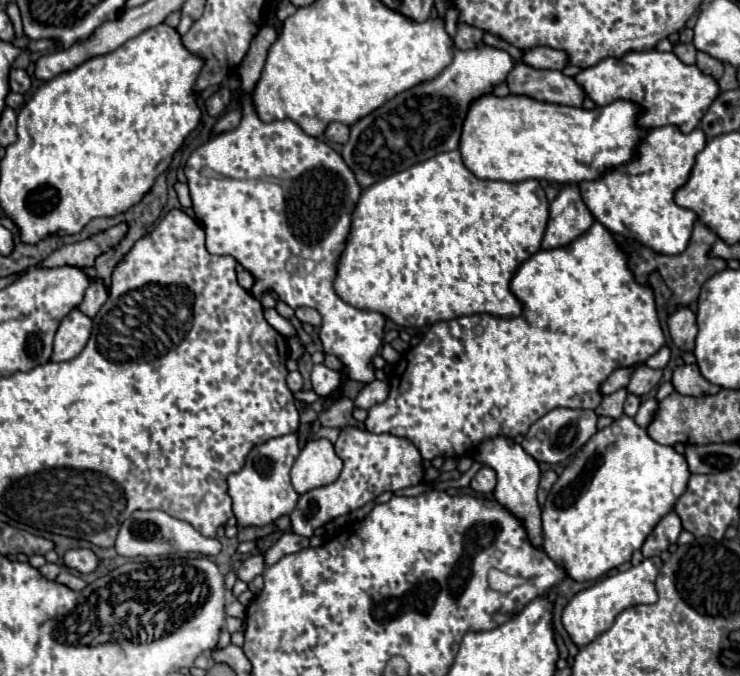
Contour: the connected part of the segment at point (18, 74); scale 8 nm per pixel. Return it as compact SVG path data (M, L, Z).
M11 69L9 73L9 87L15 93L27 93L31 87L31 77L23 69Z

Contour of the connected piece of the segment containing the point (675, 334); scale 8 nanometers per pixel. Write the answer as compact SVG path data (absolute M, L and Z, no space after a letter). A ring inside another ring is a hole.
M677 305L675 311L667 319L669 333L673 343L681 351L693 351L695 345L695 335L697 335L697 325L695 325L695 313L689 307Z

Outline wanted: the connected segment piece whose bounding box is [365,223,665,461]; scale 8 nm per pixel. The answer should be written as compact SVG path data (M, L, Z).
M593 223L591 229L585 235L577 237L573 243L569 243L565 247L549 249L549 251L537 251L533 257L529 257L519 267L519 271L511 279L511 285L513 285L515 297L523 303L525 311L531 307L531 319L525 319L525 313L519 315L519 317L513 317L513 319L489 317L485 313L479 313L479 315L457 317L457 319L451 319L451 321L433 323L429 327L429 331L423 335L421 343L417 347L413 347L411 351L407 351L401 357L401 361L395 365L393 373L389 375L391 393L389 393L387 401L383 401L379 405L373 405L367 411L365 429L369 433L391 433L391 435L397 435L397 437L405 437L405 439L409 439L417 447L421 457L427 459L427 461L431 461L435 457L473 457L483 441L495 439L495 437L515 439L517 435L525 435L529 431L531 423L535 423L537 419L541 419L545 413L549 413L553 409L559 409L559 407L567 407L567 409L597 409L599 403L603 401L603 395L599 393L601 385L603 385L603 381L615 369L629 367L633 363L645 363L665 343L665 335L663 335L659 319L657 319L653 291L649 287L637 285L633 281L633 273L629 273L629 267L625 265L625 257L621 257L621 249L617 249L615 239L611 237L611 233L601 223Z

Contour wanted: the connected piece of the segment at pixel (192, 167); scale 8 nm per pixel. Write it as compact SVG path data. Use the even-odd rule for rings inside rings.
M245 99L239 127L219 133L195 149L185 165L185 175L195 215L205 227L207 249L215 255L231 255L253 275L253 297L261 299L265 293L275 293L277 299L285 301L293 309L317 309L323 317L319 339L325 353L339 357L349 369L351 379L361 383L373 381L371 357L383 343L385 317L381 313L361 311L347 305L333 289L335 265L349 233L351 213L361 195L361 187L341 155L327 143L303 133L303 129L291 119L263 123L255 115L249 99Z

